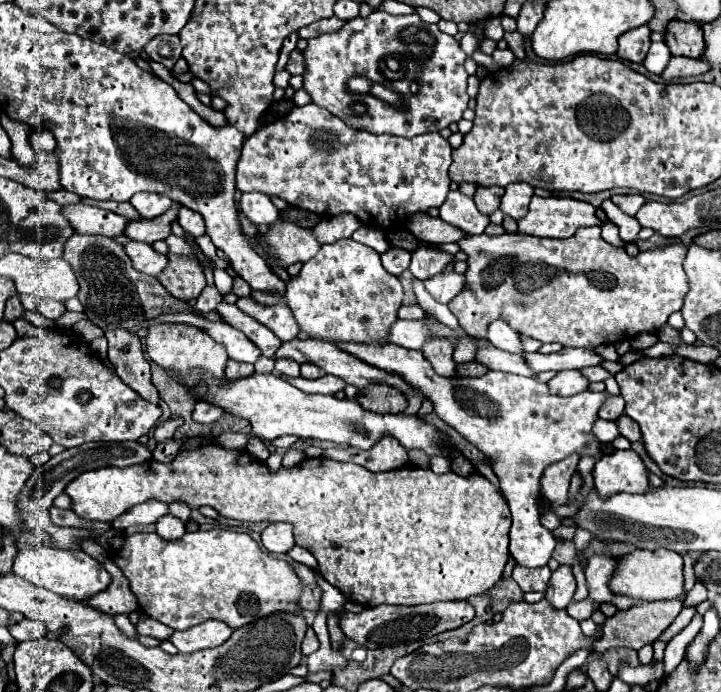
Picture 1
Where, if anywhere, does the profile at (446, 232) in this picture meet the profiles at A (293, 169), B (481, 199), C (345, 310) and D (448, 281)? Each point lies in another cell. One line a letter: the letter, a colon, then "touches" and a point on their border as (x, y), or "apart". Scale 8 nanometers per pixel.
A: touches (414, 213)
B: apart
C: apart
D: apart

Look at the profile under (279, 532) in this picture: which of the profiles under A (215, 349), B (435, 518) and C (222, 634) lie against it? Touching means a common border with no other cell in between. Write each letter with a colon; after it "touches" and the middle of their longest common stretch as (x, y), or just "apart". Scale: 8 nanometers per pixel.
A: apart
B: touches (290, 524)
C: apart

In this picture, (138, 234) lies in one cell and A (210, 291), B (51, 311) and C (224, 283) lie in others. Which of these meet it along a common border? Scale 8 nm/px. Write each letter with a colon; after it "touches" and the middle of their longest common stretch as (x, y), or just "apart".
A: apart
B: apart
C: apart

